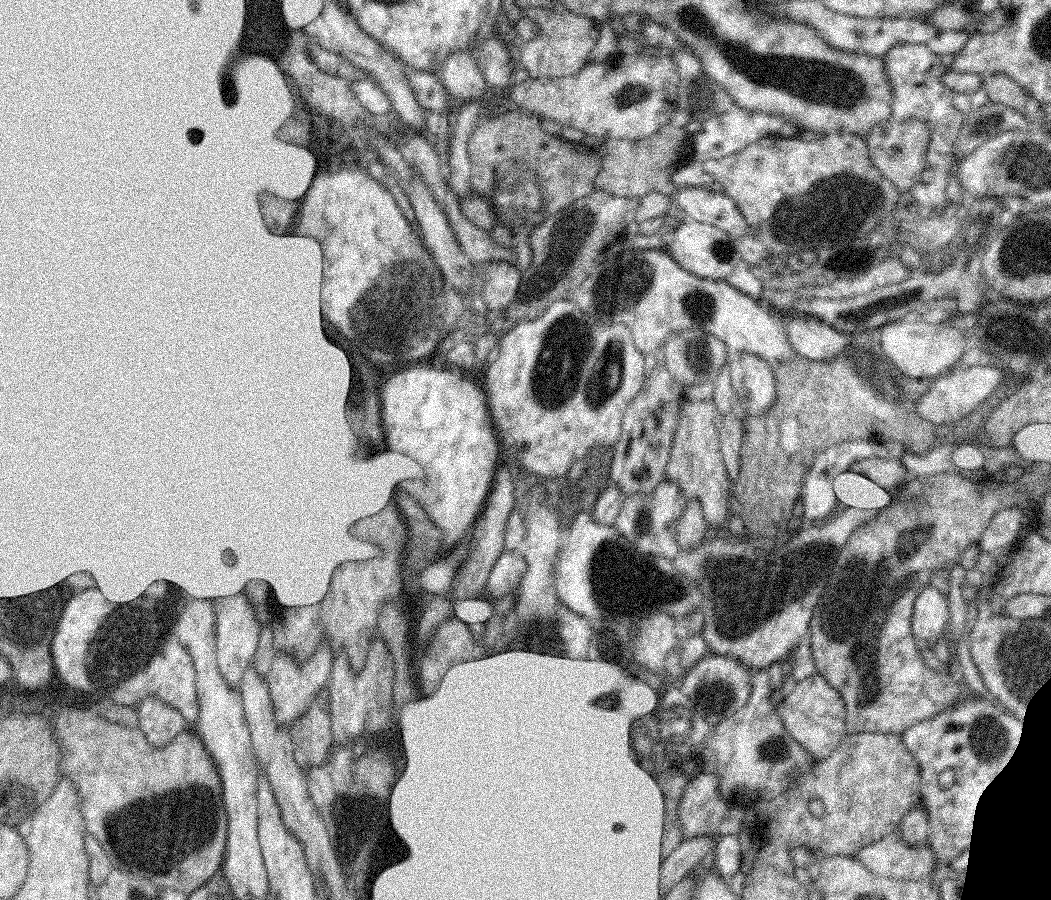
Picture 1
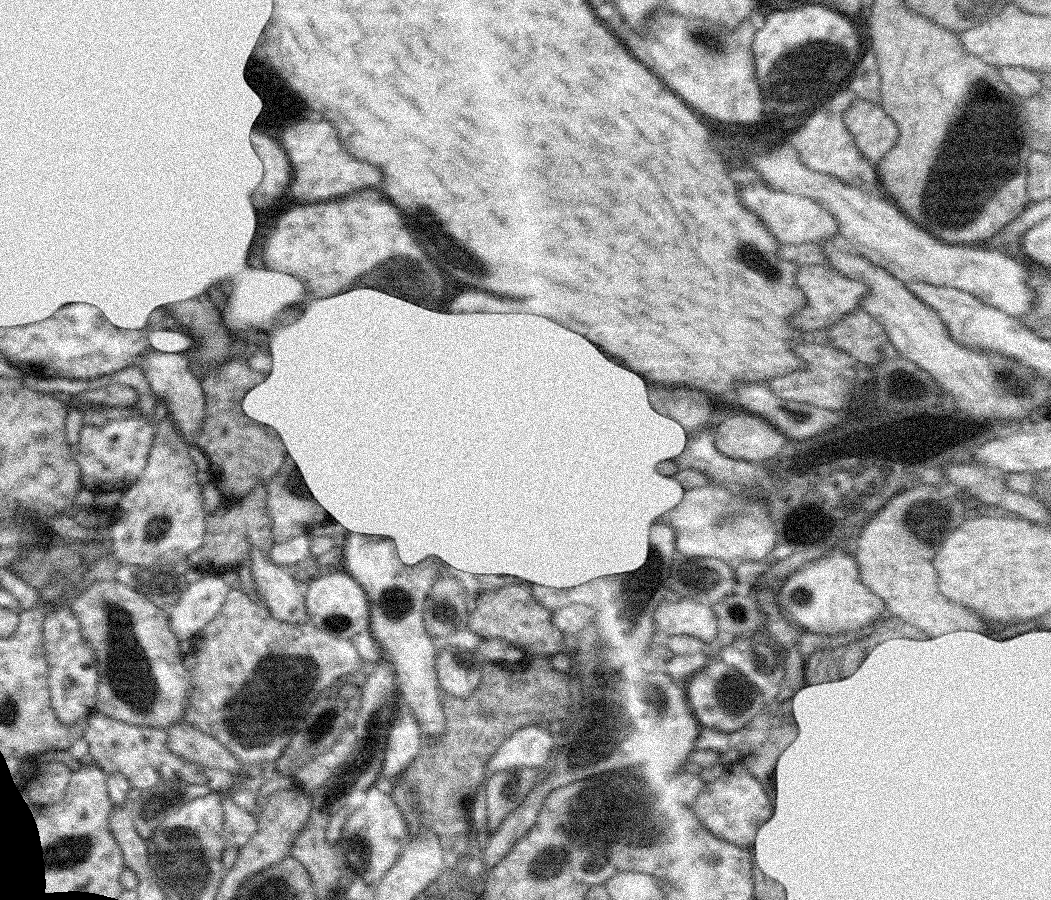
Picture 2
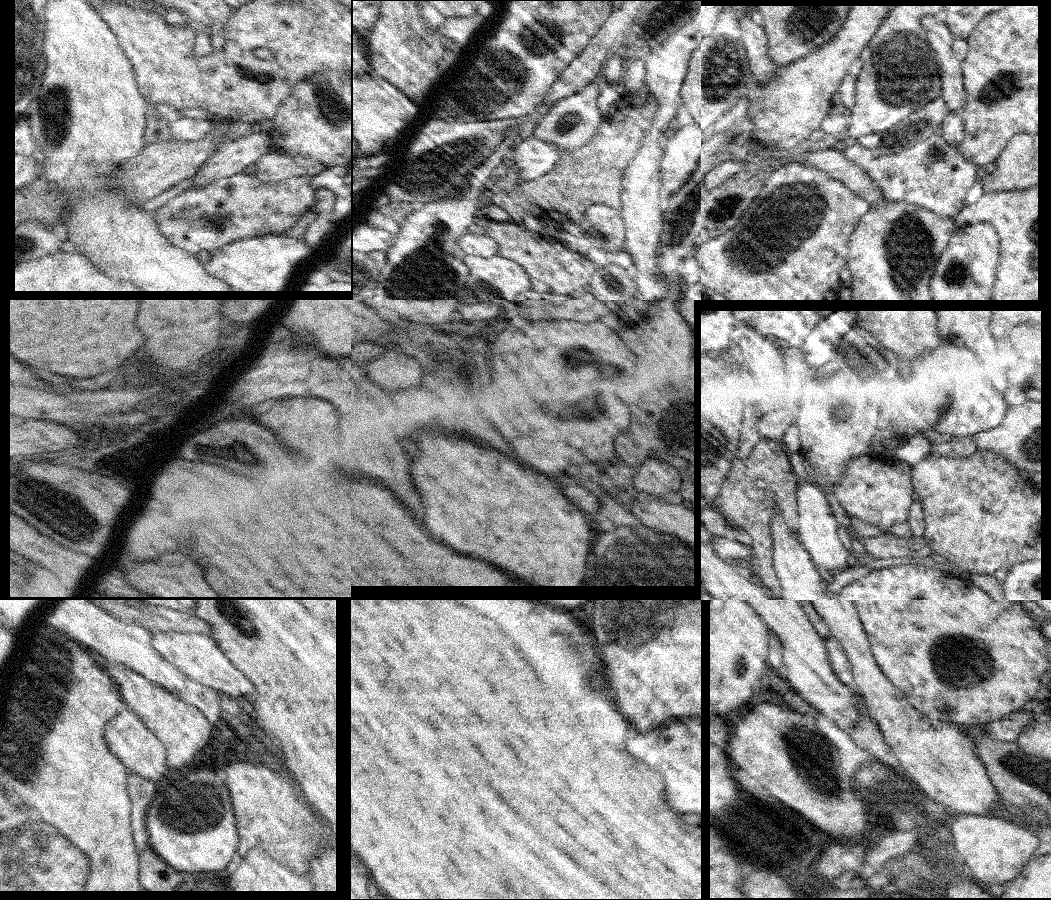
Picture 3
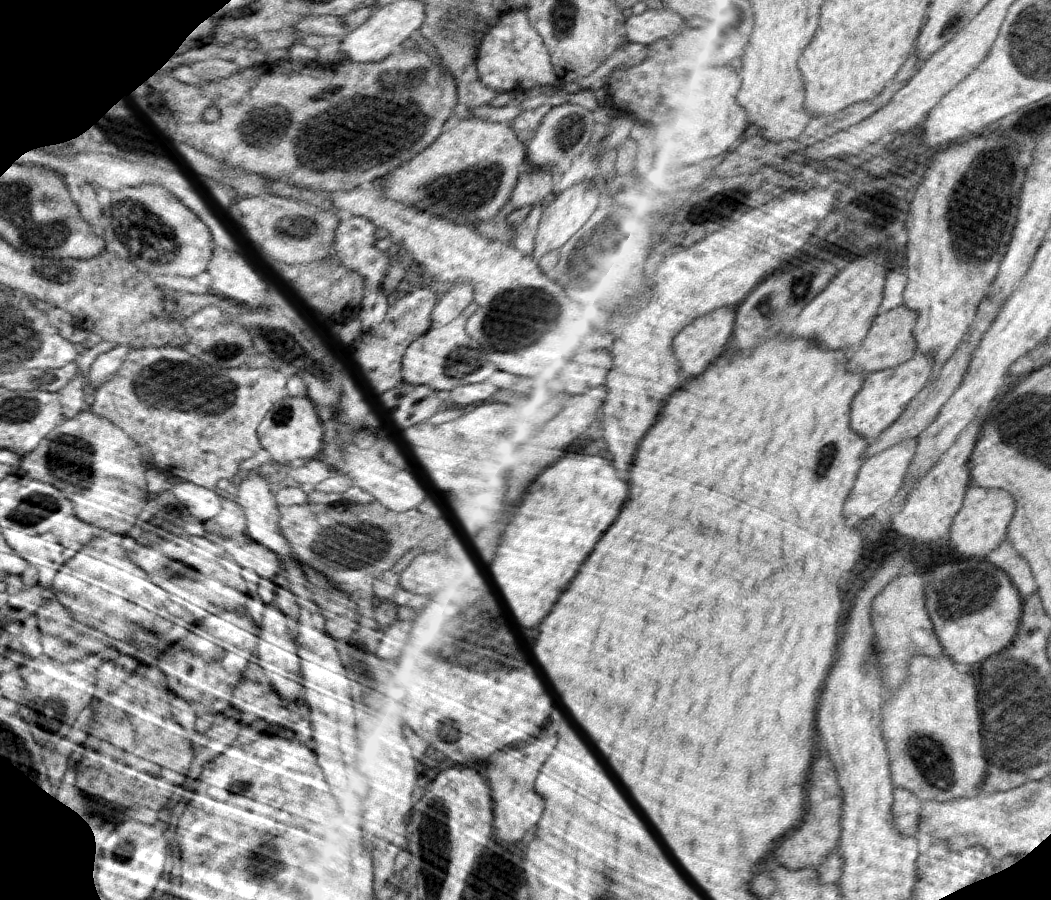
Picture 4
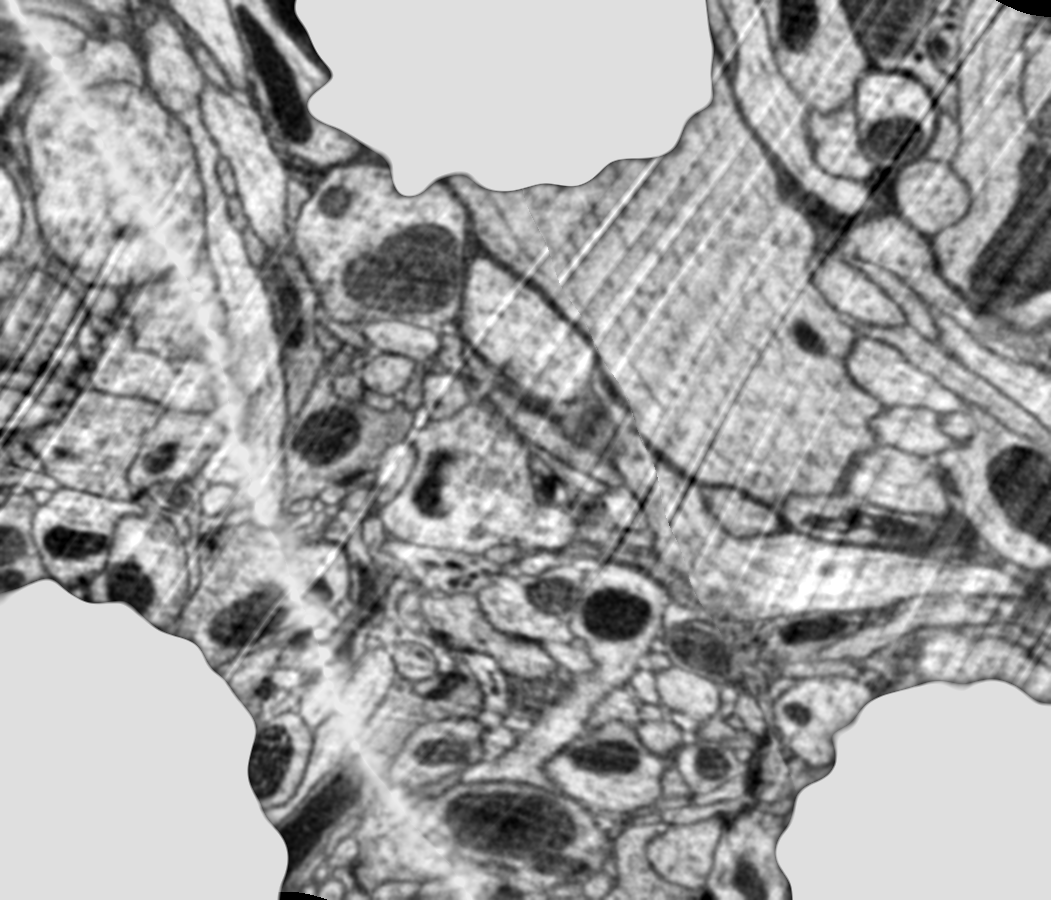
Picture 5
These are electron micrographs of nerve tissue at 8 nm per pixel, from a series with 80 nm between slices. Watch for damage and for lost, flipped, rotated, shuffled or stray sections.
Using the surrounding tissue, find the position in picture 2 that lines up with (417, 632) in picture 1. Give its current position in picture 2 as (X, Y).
(739, 410)

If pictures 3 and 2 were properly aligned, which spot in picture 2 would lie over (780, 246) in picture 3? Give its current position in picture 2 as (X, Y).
(269, 685)

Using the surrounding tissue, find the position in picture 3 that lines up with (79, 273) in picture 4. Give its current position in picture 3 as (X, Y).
(798, 67)

